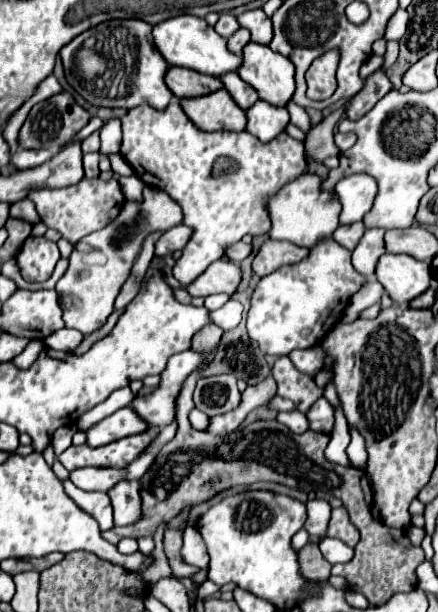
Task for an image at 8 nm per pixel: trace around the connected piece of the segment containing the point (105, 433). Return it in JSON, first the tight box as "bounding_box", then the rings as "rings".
{"bounding_box":[86,408,148,448],"rings":[[[120,408],[118,412],[114,412],[112,416],[96,422],[94,426],[90,426],[86,430],[86,444],[92,448],[98,446],[106,446],[114,440],[120,440],[128,434],[140,434],[140,430],[148,428],[148,424],[144,424],[134,410],[130,408]]]}

